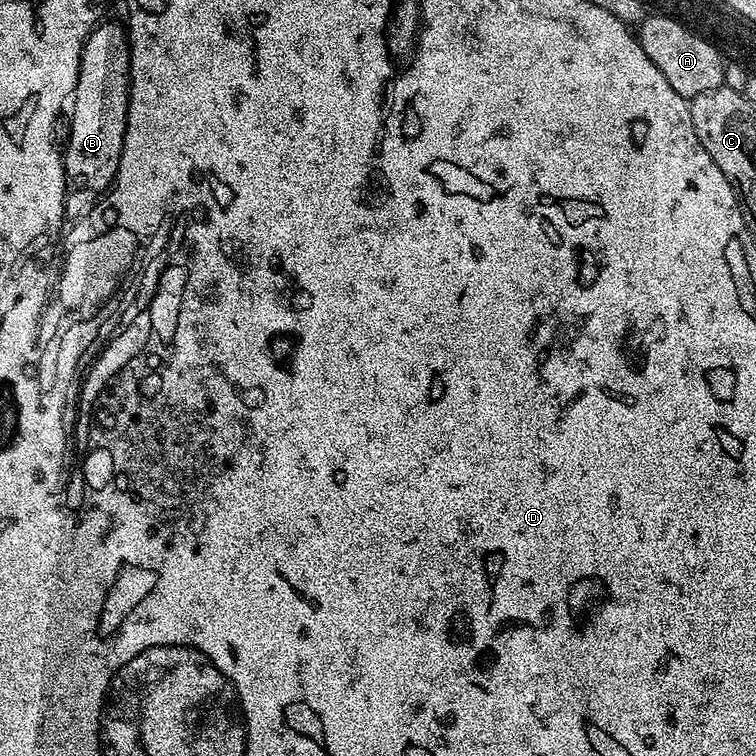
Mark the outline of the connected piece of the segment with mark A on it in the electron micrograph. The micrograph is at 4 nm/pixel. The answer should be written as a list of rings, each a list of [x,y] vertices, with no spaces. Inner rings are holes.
[[[649,15],[644,23],[639,25],[638,39],[642,50],[646,50],[646,58],[662,70],[666,82],[678,90],[678,94],[685,98],[691,98],[698,94],[706,94],[706,90],[714,90],[721,87],[724,82],[724,69],[726,61],[722,54],[714,53],[707,44],[701,44],[695,40],[691,30],[679,19],[671,15],[652,16]]]

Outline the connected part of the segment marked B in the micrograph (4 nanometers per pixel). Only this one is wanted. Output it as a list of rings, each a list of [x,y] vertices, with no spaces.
[[[101,22],[93,28],[80,55],[80,70],[76,91],[70,97],[72,121],[68,124],[68,145],[63,145],[64,180],[72,180],[72,188],[84,196],[84,192],[96,192],[108,184],[112,168],[116,168],[116,152],[120,152],[120,128],[124,128],[124,99],[128,97],[128,57],[130,45],[123,27]]]

